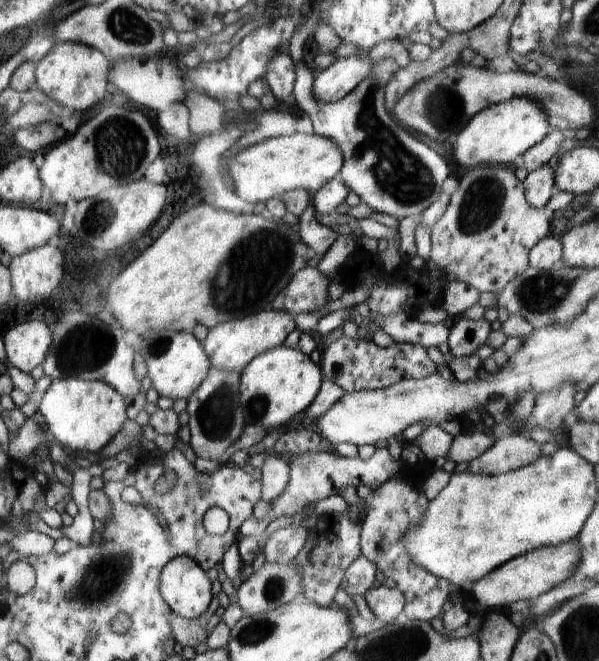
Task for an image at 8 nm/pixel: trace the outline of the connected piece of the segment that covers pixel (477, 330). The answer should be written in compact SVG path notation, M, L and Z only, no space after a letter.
M462 318L450 329L449 344L450 354L455 357L470 356L482 345L487 344L490 338L490 323L484 319L474 321Z

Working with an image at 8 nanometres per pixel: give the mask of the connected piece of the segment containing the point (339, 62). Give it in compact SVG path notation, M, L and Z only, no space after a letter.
M352 56L336 59L314 79L313 93L325 103L339 101L368 78L372 71L374 64L368 58Z

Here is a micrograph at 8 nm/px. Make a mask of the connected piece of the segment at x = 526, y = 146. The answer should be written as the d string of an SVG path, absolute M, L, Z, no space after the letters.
M522 97L498 103L480 111L460 131L452 145L452 155L462 168L473 169L483 165L509 166L516 156L530 150L547 136L551 124L546 110L539 102Z

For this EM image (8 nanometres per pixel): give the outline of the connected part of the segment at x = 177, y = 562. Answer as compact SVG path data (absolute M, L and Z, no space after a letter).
M191 557L170 560L162 569L159 587L174 615L197 619L208 610L212 584L202 566Z

